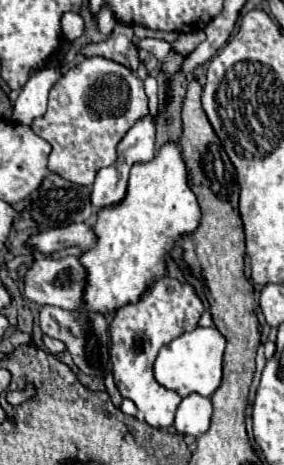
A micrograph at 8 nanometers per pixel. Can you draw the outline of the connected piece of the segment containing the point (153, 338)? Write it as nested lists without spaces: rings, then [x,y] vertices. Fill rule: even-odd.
[[[164,277],[148,289],[148,293],[136,303],[116,311],[110,323],[110,361],[118,391],[136,403],[146,423],[158,429],[166,429],[174,423],[174,413],[182,397],[162,387],[154,377],[154,359],[162,345],[176,339],[180,333],[192,331],[204,313],[204,303],[196,295],[190,283]]]

